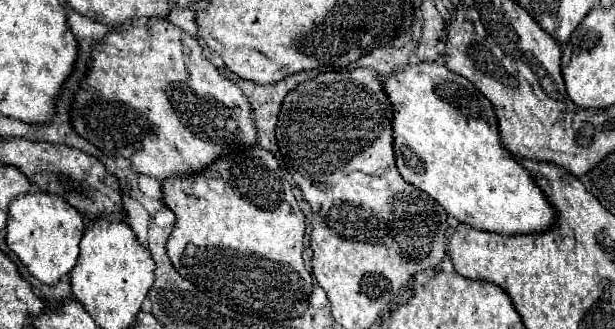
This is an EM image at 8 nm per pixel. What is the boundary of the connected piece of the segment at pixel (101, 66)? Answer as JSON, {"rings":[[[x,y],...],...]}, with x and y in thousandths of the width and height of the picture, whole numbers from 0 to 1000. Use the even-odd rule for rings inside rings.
{"rings":[[[267,58],[241,82],[182,88],[172,112],[150,131],[143,216],[120,283],[114,374],[130,416],[159,447],[172,477],[195,471],[208,483],[224,526],[254,544],[289,526],[312,532],[312,520],[325,520],[325,508],[345,495],[351,471],[364,471],[371,447],[416,441],[416,386],[397,283],[332,179],[328,137],[312,106]]]}

